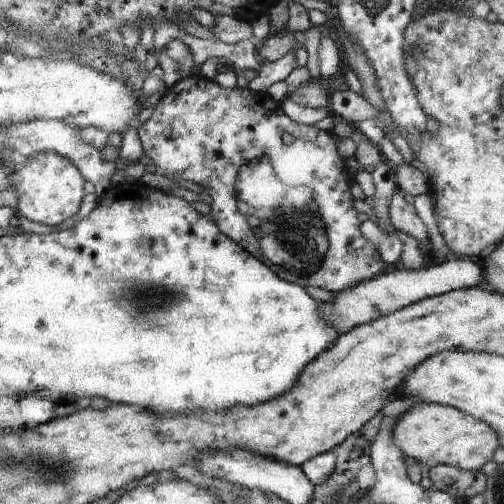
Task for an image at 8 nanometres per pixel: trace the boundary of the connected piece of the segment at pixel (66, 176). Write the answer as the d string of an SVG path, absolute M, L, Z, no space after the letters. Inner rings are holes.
M45 152L24 159L17 166L16 173L22 176L18 183L18 207L19 215L28 218L32 222L42 222L44 225L54 226L66 221L66 218L74 216L80 210L82 198L84 198L84 178L80 176L78 167L60 154Z

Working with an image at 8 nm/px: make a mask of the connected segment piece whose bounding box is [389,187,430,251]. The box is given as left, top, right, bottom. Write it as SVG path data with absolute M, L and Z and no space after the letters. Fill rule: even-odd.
M398 187L397 191L393 194L389 206L391 223L395 230L413 236L419 242L422 249L429 251L430 238L426 225L418 217L414 206L402 198L402 193L404 192Z

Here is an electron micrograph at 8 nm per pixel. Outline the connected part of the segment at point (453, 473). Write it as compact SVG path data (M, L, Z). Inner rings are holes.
M438 465L430 468L431 488L449 495L469 500L483 494L487 487L487 476L482 471L467 471L452 465Z

